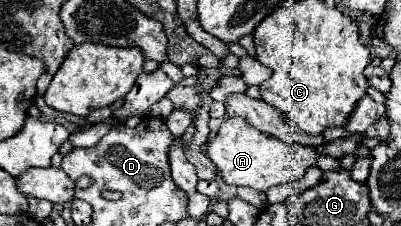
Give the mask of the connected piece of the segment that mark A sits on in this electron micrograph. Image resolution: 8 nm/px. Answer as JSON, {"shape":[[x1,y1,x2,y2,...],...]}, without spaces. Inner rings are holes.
{"shape":[[227,118,221,124,215,138,209,142,207,152,227,184,249,186,259,192,265,192,271,186,299,180,305,174,305,170,313,166,319,158,317,148,305,148,303,144,289,146,283,140,265,136,265,132,257,132,257,128,245,124,245,120,241,118]]}

